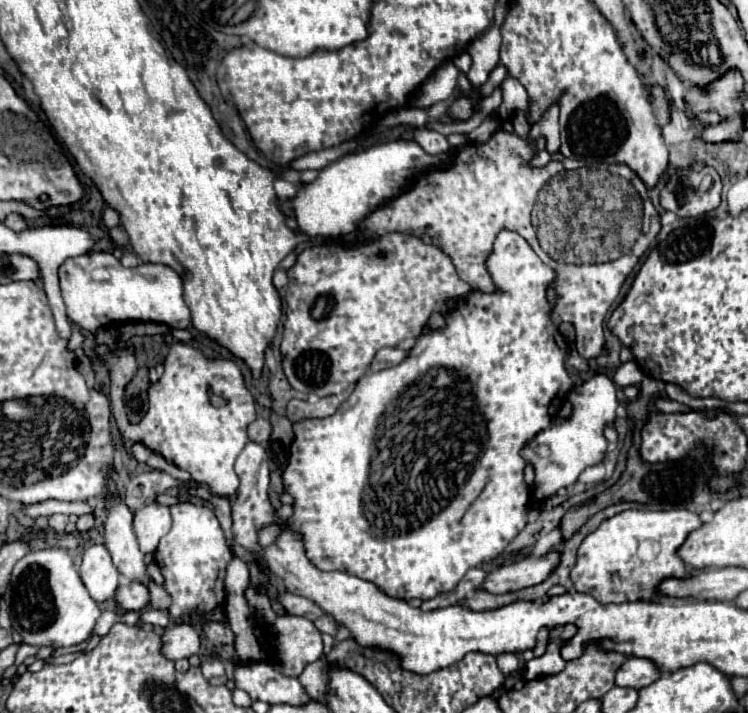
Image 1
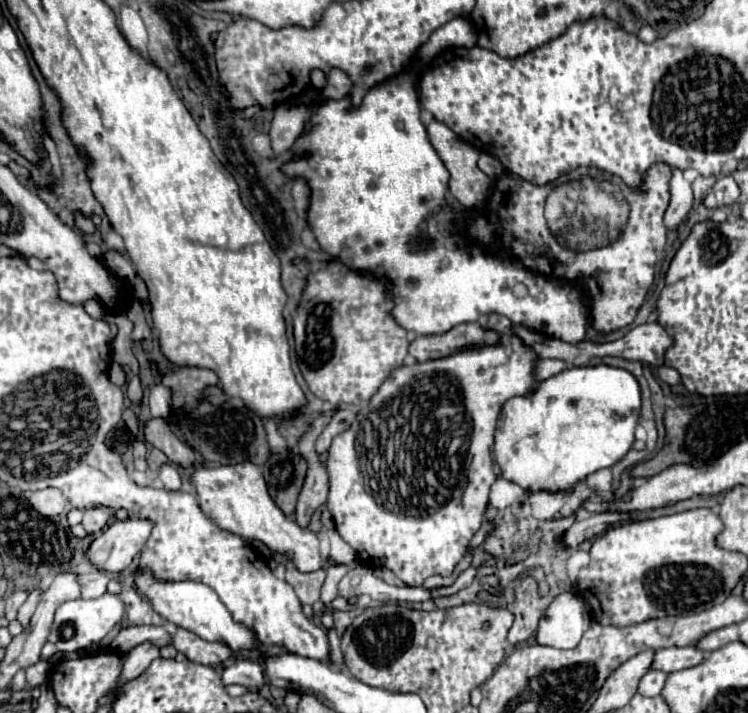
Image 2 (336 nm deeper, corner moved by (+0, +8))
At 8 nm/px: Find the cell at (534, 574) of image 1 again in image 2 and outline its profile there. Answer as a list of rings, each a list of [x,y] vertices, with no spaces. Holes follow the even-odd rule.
[[[603,511],[603,513],[583,515],[563,535],[563,543],[567,547],[577,547],[585,539],[597,537],[597,535],[605,533],[609,527],[613,527],[617,523],[623,523],[623,521],[629,521],[629,519],[631,519],[631,513],[621,513],[621,511]]]

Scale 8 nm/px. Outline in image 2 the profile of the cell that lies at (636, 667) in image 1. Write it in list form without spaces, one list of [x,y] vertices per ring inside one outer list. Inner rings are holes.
[[[687,645],[687,647],[665,647],[665,649],[659,649],[655,653],[655,661],[653,661],[651,669],[673,673],[673,671],[695,667],[703,659],[705,659],[705,653],[699,647],[695,647],[695,645]]]

